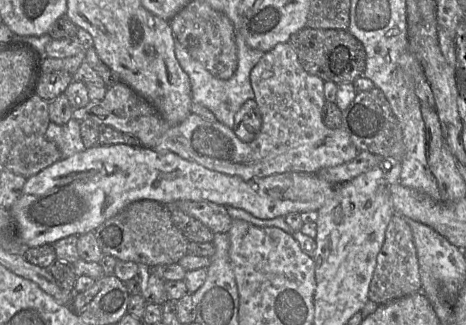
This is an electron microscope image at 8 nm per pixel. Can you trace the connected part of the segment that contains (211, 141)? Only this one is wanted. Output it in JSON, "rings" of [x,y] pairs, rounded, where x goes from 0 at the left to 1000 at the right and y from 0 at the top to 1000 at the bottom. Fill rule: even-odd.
{"rings":[[[620,129],[599,132],[567,163],[541,212],[536,249],[562,360],[560,397],[545,431],[521,437],[468,369],[446,372],[410,348],[386,382],[367,388],[326,458],[343,471],[371,468],[444,520],[521,551],[612,529],[676,535],[691,517],[749,498],[768,477],[770,462],[736,391],[710,397],[695,382],[697,252],[652,215]]]}

